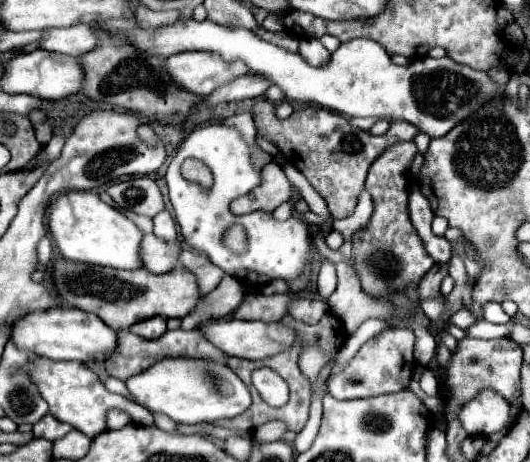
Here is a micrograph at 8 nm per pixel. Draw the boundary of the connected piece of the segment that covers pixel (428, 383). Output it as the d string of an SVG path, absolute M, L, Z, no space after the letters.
M429 368L423 370L419 384L421 384L421 390L427 392L427 394L431 394L431 396L437 396L441 392L441 384L439 384L439 380L433 376L433 372Z

